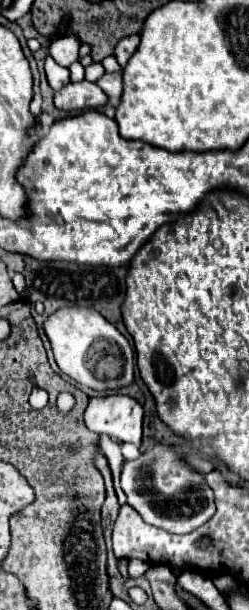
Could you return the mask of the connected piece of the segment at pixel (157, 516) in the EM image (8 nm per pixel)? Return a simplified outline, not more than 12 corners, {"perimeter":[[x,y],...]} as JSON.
{"perimeter":[[173,445],[121,469],[145,523],[191,533],[215,513],[213,491]]}

